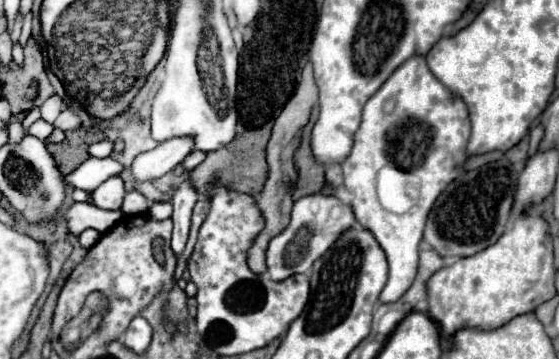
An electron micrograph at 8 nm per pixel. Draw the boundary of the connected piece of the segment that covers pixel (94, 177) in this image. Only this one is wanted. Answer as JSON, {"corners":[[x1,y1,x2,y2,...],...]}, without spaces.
{"corners":[[89,158,81,168,77,168,71,176,65,176,67,184,71,184,73,188,83,188,85,192,93,192,97,190,107,178,111,176,117,176,123,168,113,162,111,158,107,160,95,160,95,158]]}

